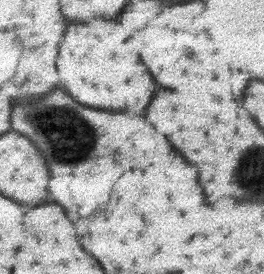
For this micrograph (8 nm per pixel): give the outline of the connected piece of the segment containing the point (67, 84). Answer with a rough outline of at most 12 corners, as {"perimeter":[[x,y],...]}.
{"perimeter":[[116,20],[68,26],[62,86],[82,104],[148,108],[156,82]]}

